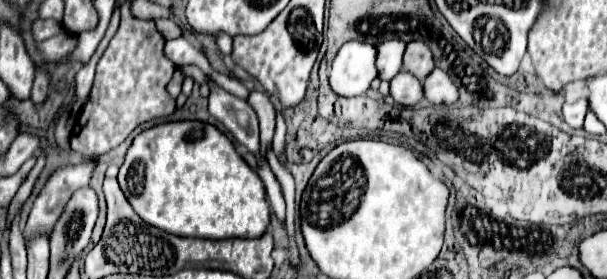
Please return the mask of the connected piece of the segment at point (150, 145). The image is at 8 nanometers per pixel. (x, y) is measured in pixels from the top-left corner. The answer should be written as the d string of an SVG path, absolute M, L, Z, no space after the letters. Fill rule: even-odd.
M200 120L164 122L142 130L128 148L126 162L144 162L144 188L138 196L130 196L134 212L150 226L168 234L194 238L260 238L270 226L270 206L260 176L236 152L234 142L216 126Z

